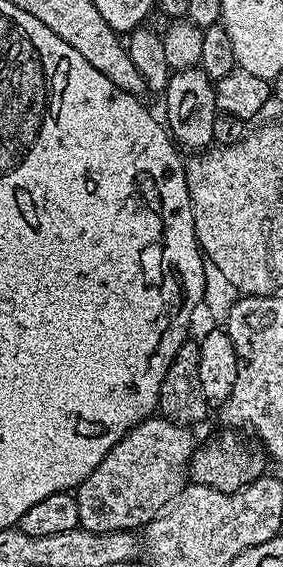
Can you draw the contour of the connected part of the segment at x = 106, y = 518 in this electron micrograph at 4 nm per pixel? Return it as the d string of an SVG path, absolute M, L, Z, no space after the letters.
M150 417L131 428L76 488L80 530L133 531L160 515L187 485L189 462L195 450L193 433L164 417Z

